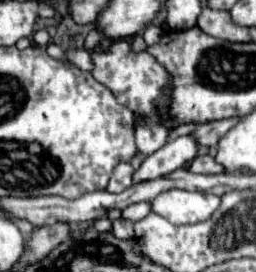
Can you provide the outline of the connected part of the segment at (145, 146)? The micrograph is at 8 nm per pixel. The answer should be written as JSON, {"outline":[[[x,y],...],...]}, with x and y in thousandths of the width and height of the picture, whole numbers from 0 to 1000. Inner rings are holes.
{"outline":[[[469,143],[445,151],[414,188],[359,188],[359,276],[383,305],[414,313],[461,379],[492,386],[523,415],[523,504],[531,504],[531,540],[539,555],[586,570],[617,555],[633,533],[648,533],[664,467],[641,452],[664,445],[664,371],[672,371],[672,283],[625,239],[578,188],[516,188],[508,151]]]}

